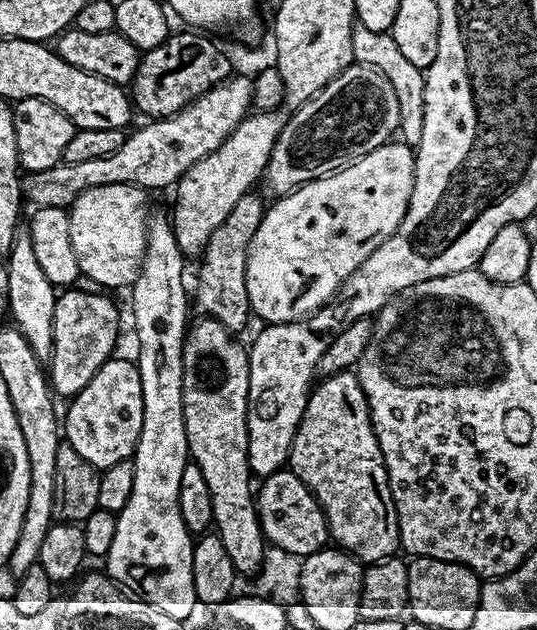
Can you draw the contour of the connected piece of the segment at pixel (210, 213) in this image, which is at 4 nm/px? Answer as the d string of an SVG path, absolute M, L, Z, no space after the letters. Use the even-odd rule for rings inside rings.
M260 111L248 114L231 130L228 137L213 153L201 157L184 173L173 188L175 194L175 213L171 215L175 224L177 243L181 245L184 256L202 256L213 229L225 221L233 205L241 201L243 195L252 190L256 182L267 170L269 153L281 133L284 120L279 111ZM280 117L280 119L279 119Z

